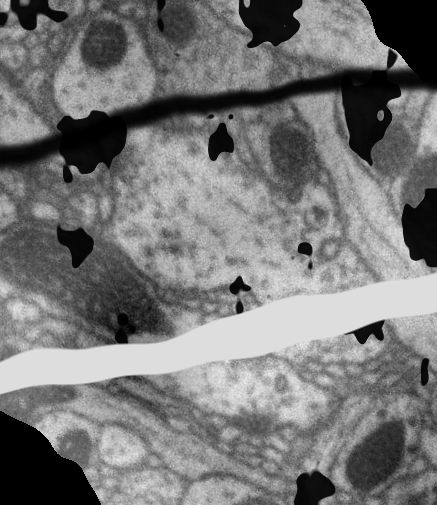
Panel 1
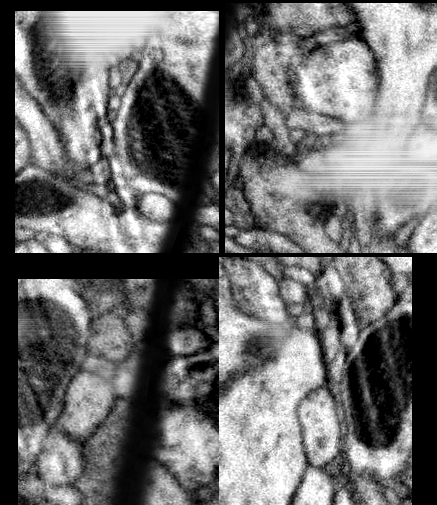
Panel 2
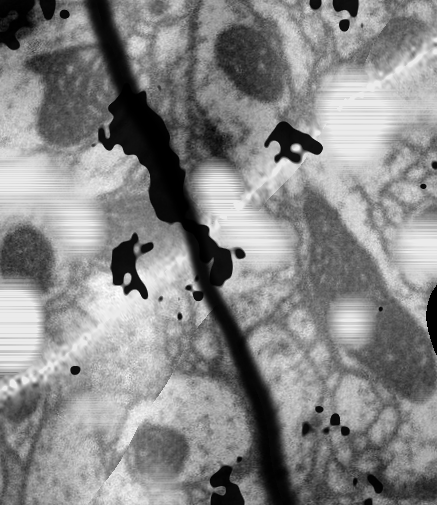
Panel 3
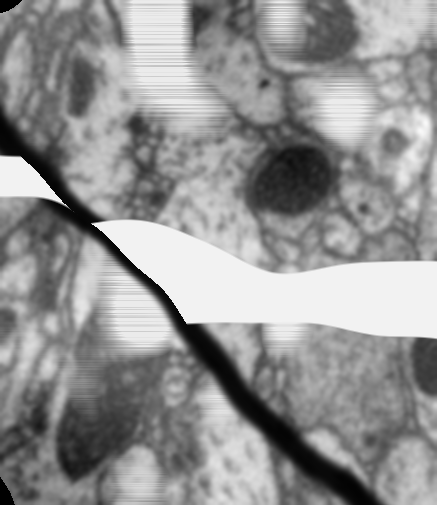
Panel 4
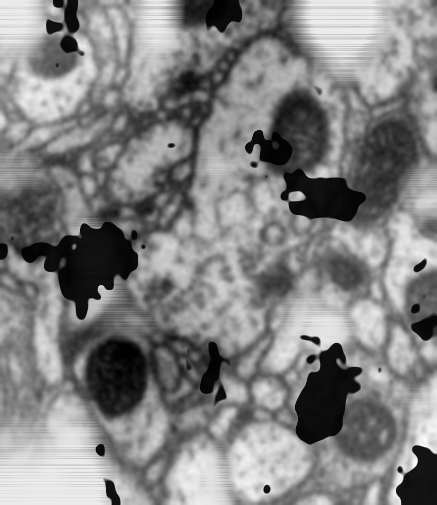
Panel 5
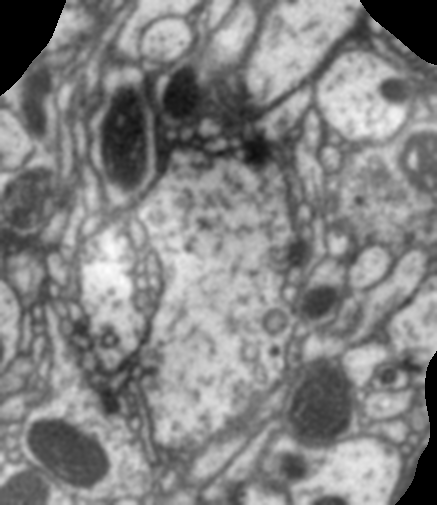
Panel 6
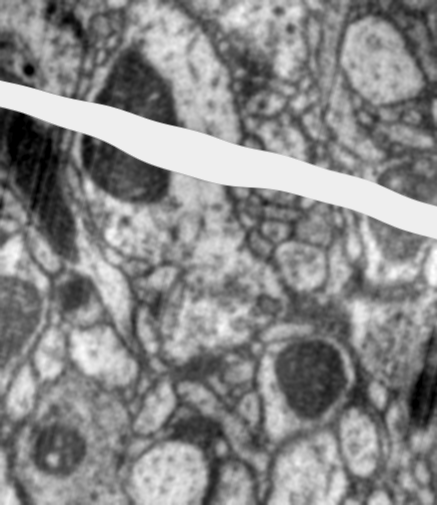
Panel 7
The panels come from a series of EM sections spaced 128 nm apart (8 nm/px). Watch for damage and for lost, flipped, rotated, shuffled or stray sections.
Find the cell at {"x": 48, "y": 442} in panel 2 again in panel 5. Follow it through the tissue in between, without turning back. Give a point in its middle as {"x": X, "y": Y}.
{"x": 401, "y": 353}

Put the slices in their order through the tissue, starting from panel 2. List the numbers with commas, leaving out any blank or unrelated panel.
2, 7, 5, 6, 1, 4, 3

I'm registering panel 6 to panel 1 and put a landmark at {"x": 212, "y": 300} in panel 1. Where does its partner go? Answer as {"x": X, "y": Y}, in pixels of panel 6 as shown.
{"x": 147, "y": 266}

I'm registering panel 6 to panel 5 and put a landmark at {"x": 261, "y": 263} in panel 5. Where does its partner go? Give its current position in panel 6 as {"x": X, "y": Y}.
{"x": 262, "y": 263}

